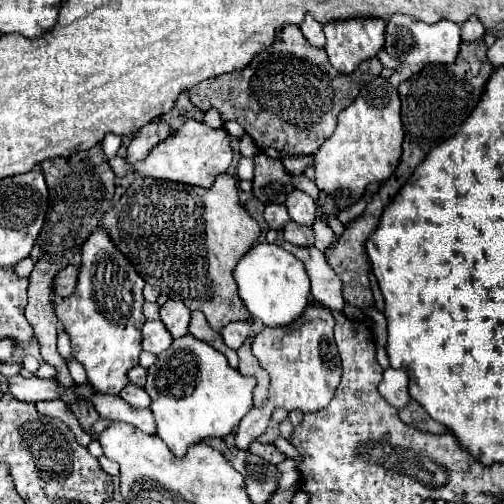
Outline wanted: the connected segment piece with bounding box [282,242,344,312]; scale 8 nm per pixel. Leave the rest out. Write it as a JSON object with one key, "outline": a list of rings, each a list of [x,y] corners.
{"outline":[[[290,242],[282,244],[288,252],[292,252],[296,258],[304,262],[304,268],[310,276],[310,292],[312,298],[322,302],[328,308],[334,308],[338,312],[344,310],[342,300],[342,282],[336,276],[336,272],[328,266],[324,252],[320,252],[316,246],[294,246]]]}

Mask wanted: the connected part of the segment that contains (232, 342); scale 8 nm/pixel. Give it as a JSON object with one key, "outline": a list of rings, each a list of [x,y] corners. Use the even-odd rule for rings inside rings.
{"outline":[[[254,318],[230,322],[228,326],[224,326],[222,330],[224,330],[226,346],[230,346],[232,350],[238,350],[244,344],[244,340],[252,334],[252,328],[254,328]]]}

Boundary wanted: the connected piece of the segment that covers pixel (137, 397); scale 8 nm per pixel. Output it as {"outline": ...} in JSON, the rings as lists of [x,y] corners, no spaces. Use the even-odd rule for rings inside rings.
{"outline":[[[128,384],[120,392],[120,398],[124,402],[128,402],[130,406],[134,406],[134,408],[148,408],[150,406],[150,396],[146,394],[146,390],[140,388],[140,386],[134,386],[134,384]]]}

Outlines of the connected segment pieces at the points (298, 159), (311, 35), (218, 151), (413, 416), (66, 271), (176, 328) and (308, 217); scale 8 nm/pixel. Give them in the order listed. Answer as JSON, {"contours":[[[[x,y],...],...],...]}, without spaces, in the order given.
{"contours":[[[[378,76],[360,90],[356,100],[346,110],[342,110],[338,114],[338,126],[336,126],[334,134],[318,148],[318,152],[314,152],[310,156],[286,156],[286,158],[282,158],[282,164],[284,164],[286,172],[292,172],[292,174],[302,174],[302,172],[306,172],[308,166],[314,166],[314,182],[320,190],[320,196],[316,202],[318,208],[322,208],[320,218],[322,216],[338,216],[338,212],[350,208],[364,196],[368,184],[384,182],[392,176],[392,172],[396,170],[396,166],[400,162],[402,142],[404,142],[404,130],[402,130],[402,120],[400,120],[398,90],[386,78]]],[[[306,16],[306,20],[302,22],[300,30],[302,30],[304,38],[306,38],[306,40],[308,40],[312,46],[316,46],[316,48],[324,48],[326,38],[324,38],[322,24],[318,24],[316,20],[312,20],[312,16]]],[[[194,118],[186,120],[182,128],[172,132],[166,140],[156,144],[144,160],[138,160],[130,164],[126,158],[114,156],[110,158],[110,168],[118,178],[124,178],[128,174],[138,174],[144,178],[160,178],[160,180],[172,180],[188,186],[202,186],[210,188],[214,178],[228,170],[232,162],[232,148],[230,148],[230,136],[222,128],[210,128],[204,122],[198,122]]],[[[410,400],[406,404],[406,408],[402,408],[398,412],[398,416],[400,416],[400,420],[404,424],[414,426],[414,428],[418,428],[422,432],[432,432],[432,434],[444,434],[446,432],[446,428],[442,424],[438,424],[436,420],[432,420],[416,400]]],[[[66,266],[62,268],[56,276],[54,276],[54,282],[52,282],[52,296],[68,296],[72,290],[74,290],[74,284],[76,284],[76,272],[78,268],[76,266]]],[[[168,300],[160,308],[160,320],[164,326],[172,332],[172,338],[180,338],[188,334],[188,324],[190,324],[190,310],[182,302]]],[[[292,190],[286,198],[286,208],[288,208],[288,214],[294,222],[298,224],[306,224],[306,226],[312,226],[314,220],[316,220],[316,204],[314,200],[302,192],[302,190]]]]}

